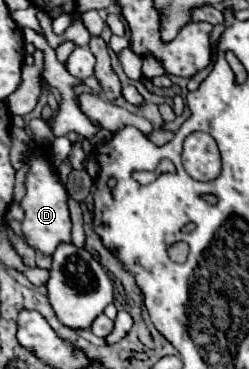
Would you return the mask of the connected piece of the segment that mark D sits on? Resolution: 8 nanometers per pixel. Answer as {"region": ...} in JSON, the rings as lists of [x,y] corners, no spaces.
{"region":[[[35,148],[29,152],[31,156],[31,170],[27,174],[27,194],[21,200],[25,218],[23,218],[23,236],[25,240],[35,248],[45,254],[53,254],[59,242],[69,242],[71,240],[71,220],[69,220],[69,210],[67,210],[67,190],[61,186],[57,180],[55,170],[51,168],[45,148]]]}

